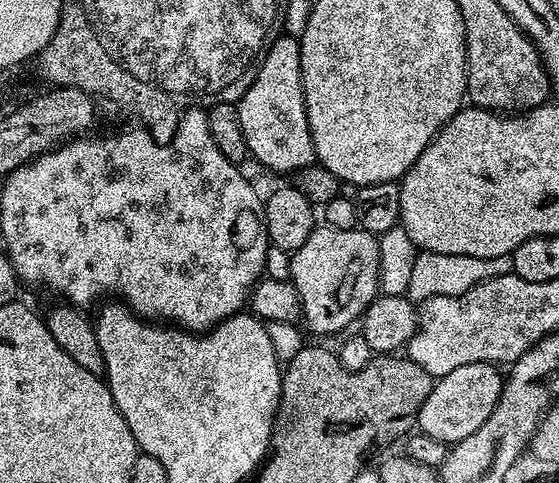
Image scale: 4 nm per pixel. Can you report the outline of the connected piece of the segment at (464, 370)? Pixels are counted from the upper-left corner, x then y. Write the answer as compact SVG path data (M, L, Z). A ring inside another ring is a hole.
M479 361L466 363L466 367L454 367L446 376L433 384L426 403L422 403L422 411L418 418L419 432L430 439L438 439L445 443L455 443L466 439L466 435L474 435L500 402L504 390L505 378L495 364Z

